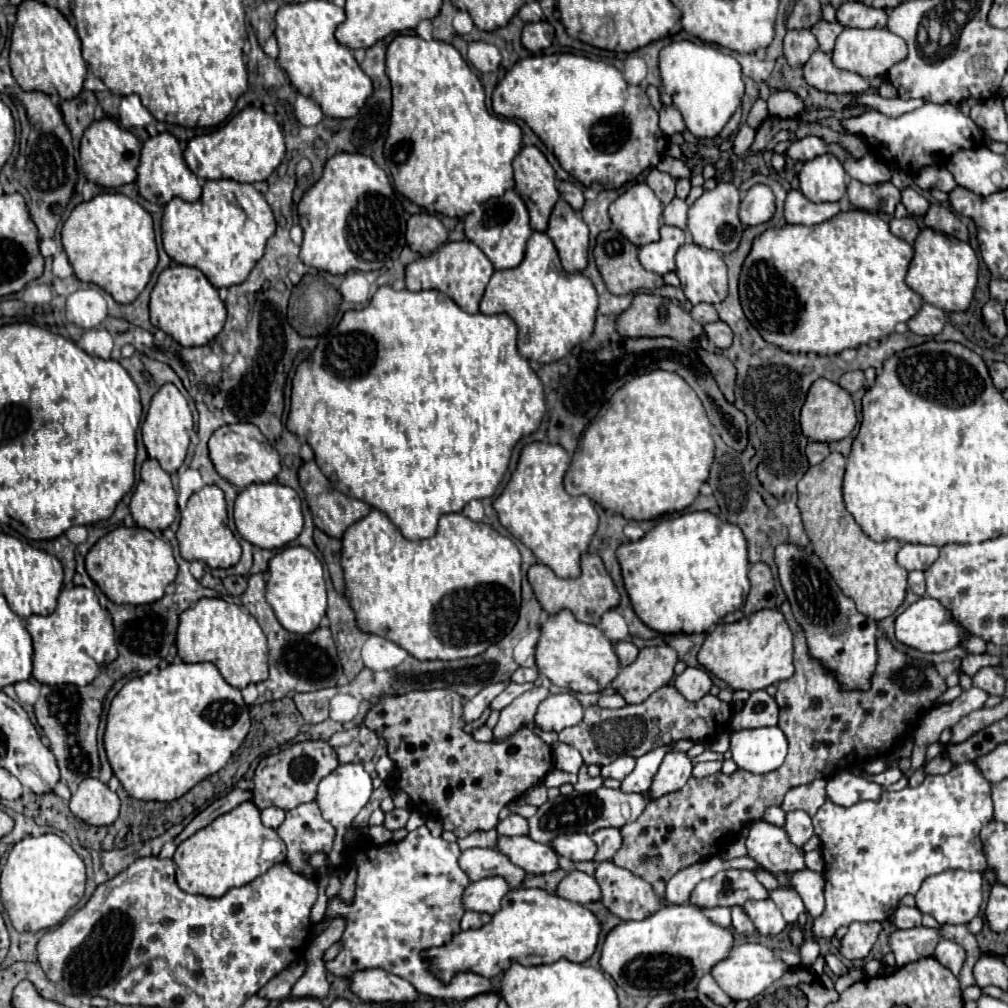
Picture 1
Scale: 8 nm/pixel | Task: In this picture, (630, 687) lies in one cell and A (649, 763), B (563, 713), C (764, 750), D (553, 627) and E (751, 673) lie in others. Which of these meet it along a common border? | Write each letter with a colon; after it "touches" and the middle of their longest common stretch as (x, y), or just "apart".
A: apart
B: apart
C: apart
D: touches (615, 678)
E: apart

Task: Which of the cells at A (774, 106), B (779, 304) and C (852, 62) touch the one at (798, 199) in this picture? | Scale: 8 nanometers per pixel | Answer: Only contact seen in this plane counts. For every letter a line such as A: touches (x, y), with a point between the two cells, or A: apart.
A: apart
B: touches (812, 225)
C: apart

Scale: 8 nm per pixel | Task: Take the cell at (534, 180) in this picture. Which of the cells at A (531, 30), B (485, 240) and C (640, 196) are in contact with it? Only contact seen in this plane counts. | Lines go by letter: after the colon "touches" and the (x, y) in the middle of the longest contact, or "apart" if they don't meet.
A: apart
B: touches (525, 207)
C: apart

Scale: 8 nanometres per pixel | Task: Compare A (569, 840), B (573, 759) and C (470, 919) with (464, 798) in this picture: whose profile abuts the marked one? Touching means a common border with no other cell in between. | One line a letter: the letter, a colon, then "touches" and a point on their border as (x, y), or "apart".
A: apart
B: touches (551, 756)
C: apart

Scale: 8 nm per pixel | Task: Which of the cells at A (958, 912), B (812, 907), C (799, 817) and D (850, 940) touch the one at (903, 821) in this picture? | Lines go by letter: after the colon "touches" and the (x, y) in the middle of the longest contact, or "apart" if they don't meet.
A: touches (944, 871)
B: touches (824, 897)
C: touches (813, 825)
D: touches (867, 921)

